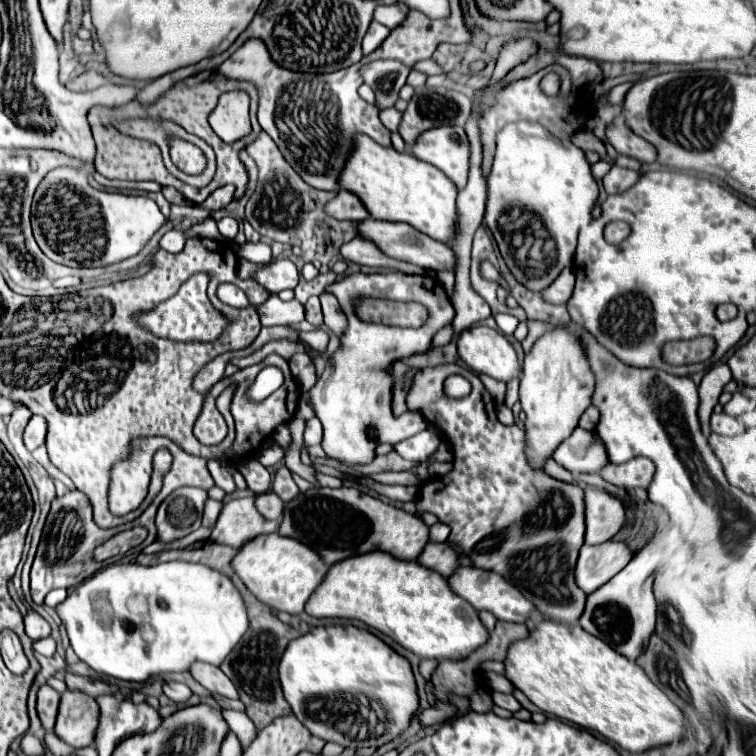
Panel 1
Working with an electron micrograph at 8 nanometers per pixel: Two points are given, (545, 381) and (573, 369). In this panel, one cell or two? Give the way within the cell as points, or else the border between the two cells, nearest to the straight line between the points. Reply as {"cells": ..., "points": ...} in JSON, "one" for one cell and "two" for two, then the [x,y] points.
{"cells":"one","points":[[570,356]]}

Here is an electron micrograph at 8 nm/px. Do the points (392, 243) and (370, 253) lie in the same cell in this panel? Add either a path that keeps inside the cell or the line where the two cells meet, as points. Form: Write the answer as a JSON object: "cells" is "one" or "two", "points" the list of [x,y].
{"cells":"two","points":[[359,235],[368,237],[368,240],[375,241],[388,256],[420,266],[425,271]]}

